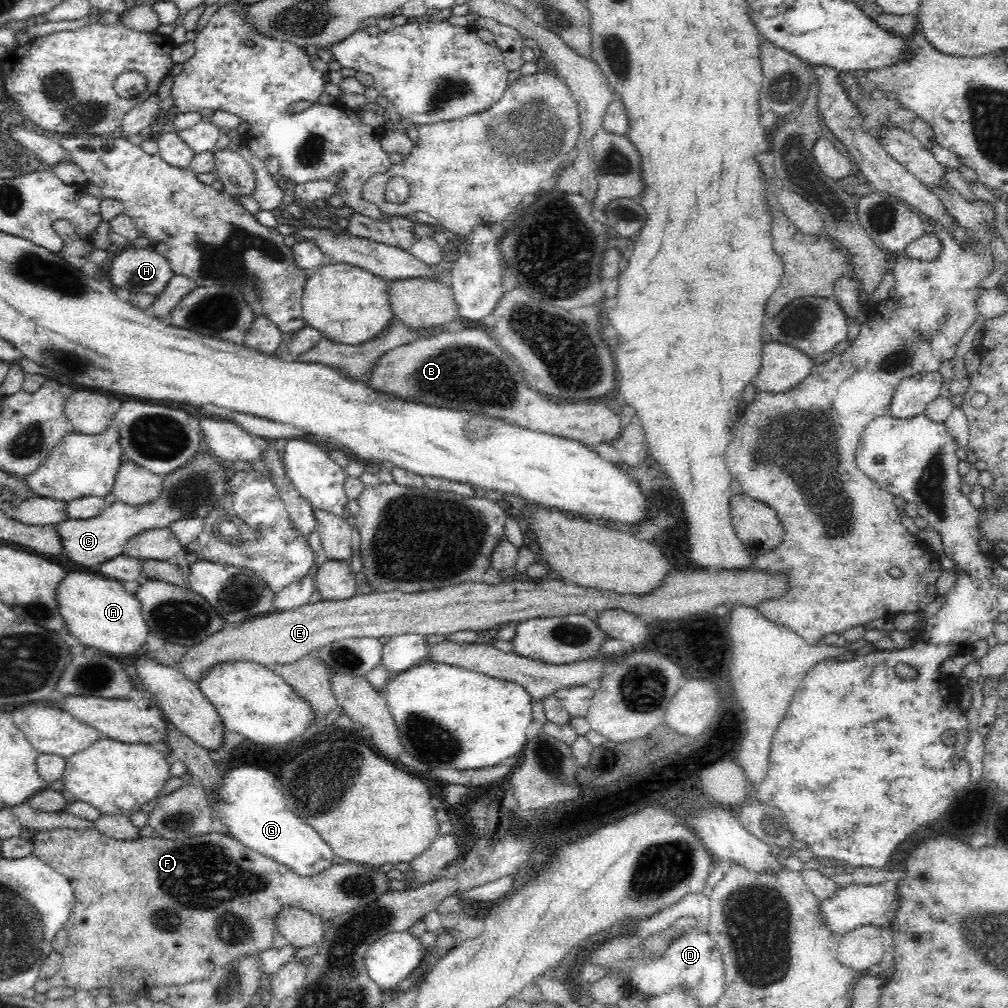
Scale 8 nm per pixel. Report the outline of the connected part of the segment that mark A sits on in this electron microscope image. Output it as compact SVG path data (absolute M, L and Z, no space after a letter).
M84 572L66 573L56 586L56 603L66 633L84 647L99 648L125 659L128 654L135 656L135 650L147 641L148 626L141 614L140 602L114 579L106 580L104 576L90 576Z

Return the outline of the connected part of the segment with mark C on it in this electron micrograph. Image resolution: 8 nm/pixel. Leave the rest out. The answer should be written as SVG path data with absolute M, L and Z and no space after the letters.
M202 450L192 455L182 466L165 474L156 498L143 505L132 505L114 501L107 505L102 514L87 519L66 519L56 525L65 555L84 566L100 566L116 556L123 555L124 545L137 534L147 530L169 528L174 522L184 518L208 518L224 496L230 494L230 477L226 474L224 462L218 462L210 450Z

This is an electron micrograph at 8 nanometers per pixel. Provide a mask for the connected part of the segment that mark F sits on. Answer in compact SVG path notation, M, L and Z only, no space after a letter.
M92 827L84 830L72 830L71 828L56 828L56 830L48 831L34 830L34 833L35 839L32 842L32 854L34 856L37 856L42 862L47 863L48 866L51 866L56 872L58 872L58 874L61 874L62 876L64 876L64 878L67 878L70 881L71 887L73 888L75 894L75 905L72 907L72 912L68 915L65 925L63 926L65 928L65 931L68 933L68 936L67 945L63 948L62 952L60 952L63 956L62 966L54 976L51 976L49 979L38 979L34 983L33 988L38 994L45 994L48 990L58 988L58 986L60 986L60 988L72 988L72 990L74 991L80 990L81 988L87 991L89 991L91 988L109 988L111 994L111 1004L136 1003L136 998L138 998L138 996L149 997L150 992L152 992L154 988L164 988L164 986L182 986L192 981L199 981L208 978L212 973L215 972L216 969L224 968L224 966L226 966L229 962L232 962L232 960L236 960L236 958L242 958L242 956L257 956L261 952L272 948L272 942L274 942L274 937L277 933L276 916L278 916L278 914L280 914L280 912L282 912L284 908L286 908L286 906L292 906L294 908L307 910L312 914L321 916L323 920L330 920L342 914L346 914L348 911L354 910L358 906L368 905L371 902L374 902L374 900L376 900L379 896L382 896L382 894L384 894L386 891L388 891L387 882L389 880L386 878L386 875L384 875L384 872L382 870L378 870L377 868L372 868L357 863L336 861L332 866L329 866L327 869L322 870L321 873L313 874L310 876L302 876L294 872L294 870L289 869L288 866L281 865L279 862L272 860L272 858L268 858L267 856L264 856L260 853L257 853L256 851L252 851L251 849L244 847L238 840L235 840L228 834L219 832L216 829L213 829L213 831L210 833L199 834L198 836L187 836L184 837L182 840L167 840L166 838L160 837L136 837L135 839L116 840L115 838L108 838L103 834L100 834L96 829Z

